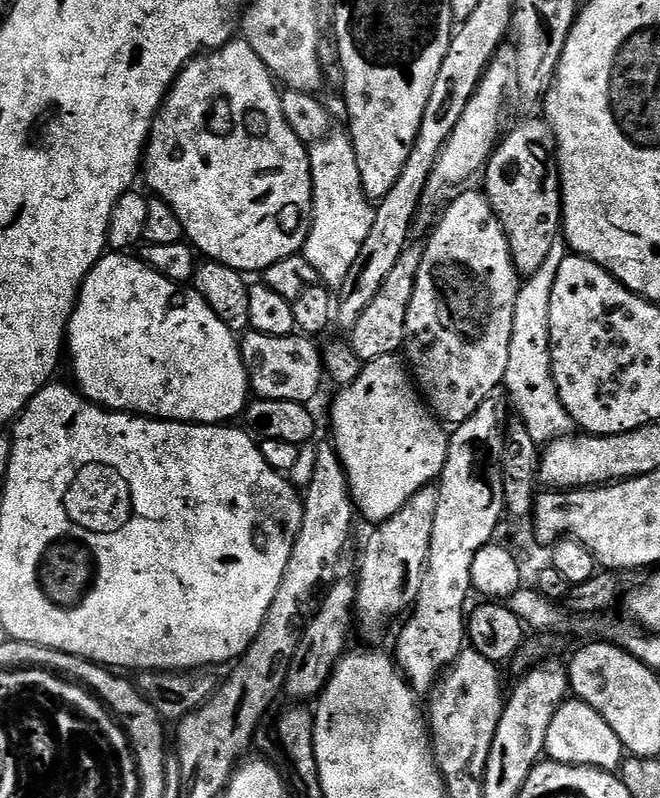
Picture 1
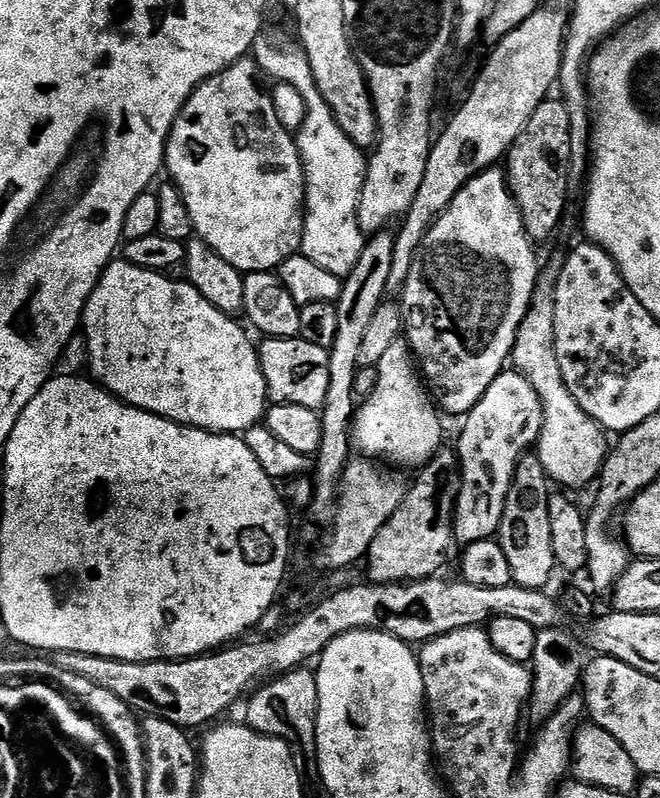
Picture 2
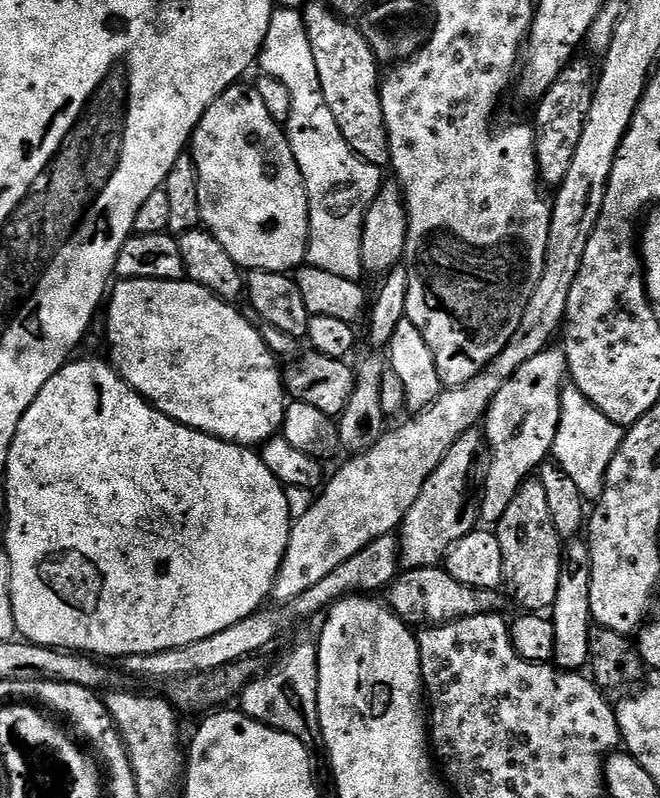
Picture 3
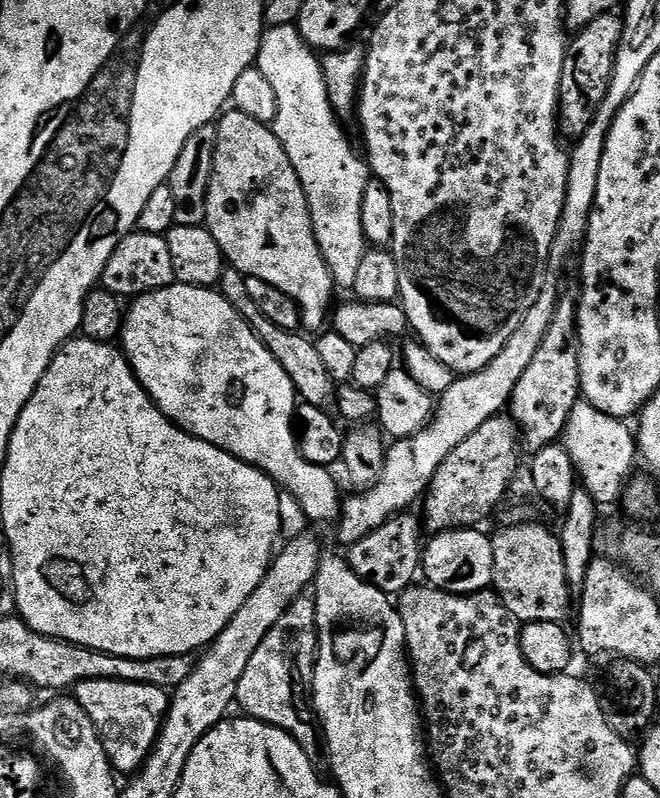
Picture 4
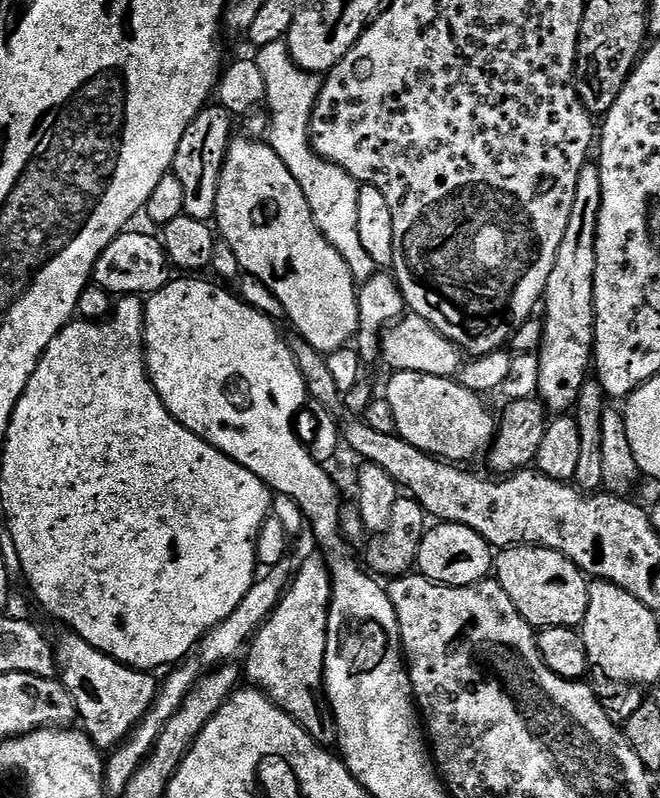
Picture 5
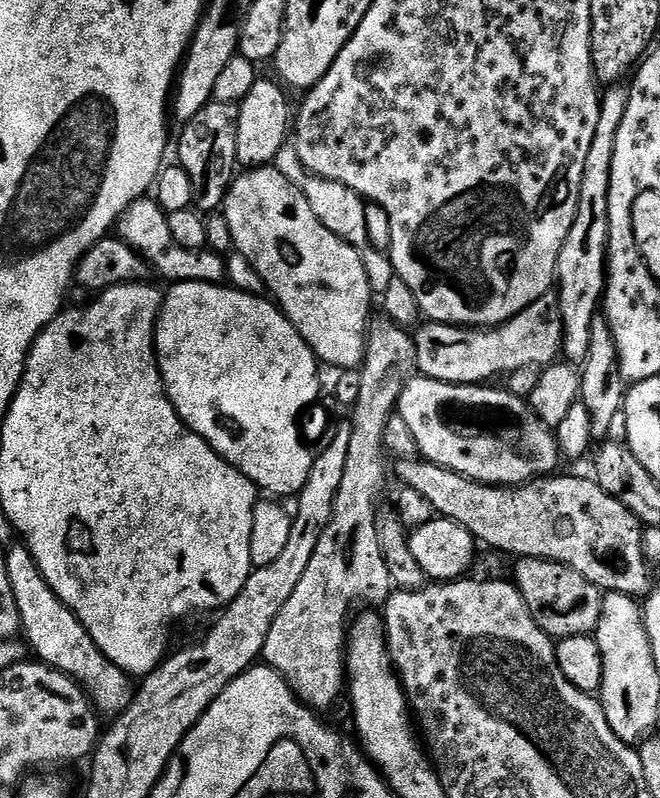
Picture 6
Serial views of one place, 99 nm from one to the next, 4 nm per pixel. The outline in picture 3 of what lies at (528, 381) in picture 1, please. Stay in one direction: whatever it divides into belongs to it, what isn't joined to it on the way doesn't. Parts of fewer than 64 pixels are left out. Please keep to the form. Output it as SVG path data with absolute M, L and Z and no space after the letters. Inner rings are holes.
M570 384L563 389L560 394L559 426L552 446L552 458L574 481L574 486L585 501L599 501L604 489L605 472L623 440L623 433L623 427L606 418L575 385Z

